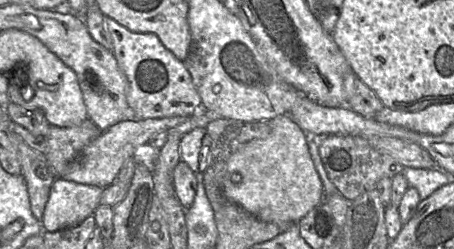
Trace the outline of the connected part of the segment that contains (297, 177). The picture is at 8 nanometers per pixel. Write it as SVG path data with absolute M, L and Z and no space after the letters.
M289 114L269 120L271 133L267 138L254 139L241 145L227 161L222 182L225 196L247 212L265 222L298 222L310 210L323 201L323 182L310 155L308 134Z

